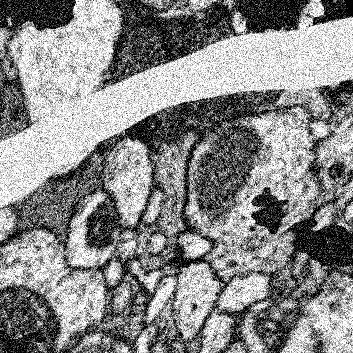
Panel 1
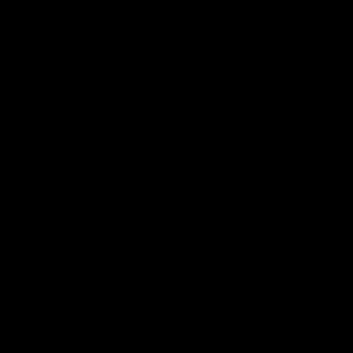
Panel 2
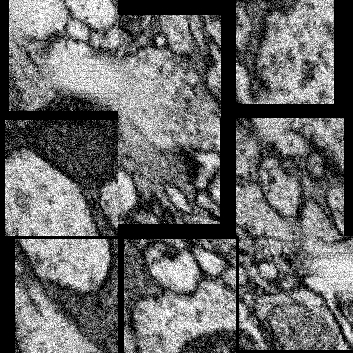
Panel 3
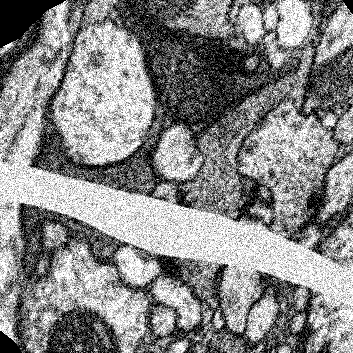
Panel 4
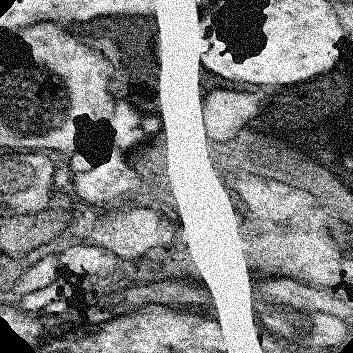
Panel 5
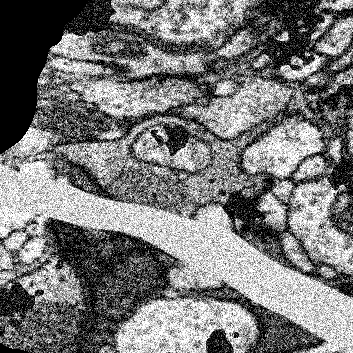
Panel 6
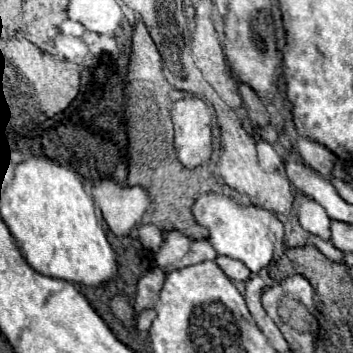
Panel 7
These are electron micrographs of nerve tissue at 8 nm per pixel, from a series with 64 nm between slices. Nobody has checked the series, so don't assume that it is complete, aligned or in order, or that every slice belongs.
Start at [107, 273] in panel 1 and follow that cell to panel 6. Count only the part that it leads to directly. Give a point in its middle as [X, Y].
[279, 153]

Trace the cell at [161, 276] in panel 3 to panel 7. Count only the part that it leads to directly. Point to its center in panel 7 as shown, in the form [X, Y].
[174, 249]

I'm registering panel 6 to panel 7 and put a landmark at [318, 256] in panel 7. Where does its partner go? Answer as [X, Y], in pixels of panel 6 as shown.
[339, 78]

